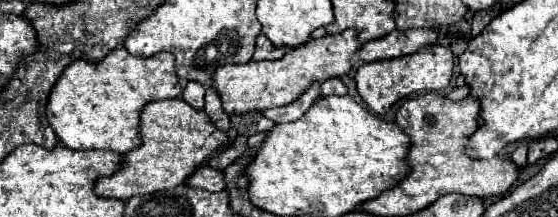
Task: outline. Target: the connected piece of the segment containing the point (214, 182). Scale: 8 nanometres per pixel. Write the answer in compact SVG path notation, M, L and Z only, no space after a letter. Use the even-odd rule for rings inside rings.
M198 168L194 174L190 174L186 178L186 184L192 188L202 188L208 192L220 192L224 190L224 178L222 172L212 170L212 168Z

